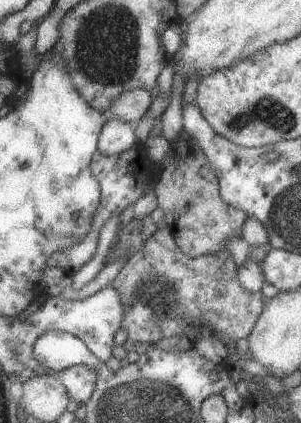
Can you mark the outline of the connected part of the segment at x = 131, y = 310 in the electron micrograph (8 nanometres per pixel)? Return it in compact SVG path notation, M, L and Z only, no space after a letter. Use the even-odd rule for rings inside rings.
M168 226L165 228L158 228L158 230L147 240L147 243L145 243L145 249L140 249L139 253L135 253L133 257L130 257L127 260L125 267L123 267L121 273L117 276L117 279L112 283L112 286L121 293L121 301L123 301L125 307L127 307L125 319L123 319L123 323L121 323L122 329L128 334L127 339L123 344L125 348L127 350L135 351L135 343L154 345L154 343L157 343L161 338L167 339L169 337L187 337L193 346L202 345L205 339L213 339L213 337L215 337L220 346L227 345L228 343L231 343L231 341L238 341L241 338L247 338L249 332L255 327L256 321L260 319L260 310L258 306L262 305L262 309L264 310L265 303L267 303L269 299L261 292L253 293L246 290L244 286L240 284L236 267L236 262L233 261L231 256L222 258L215 254L210 254L209 256L201 256L199 258L189 257L181 251L180 246L177 245L176 237L173 235L173 231L171 231Z

